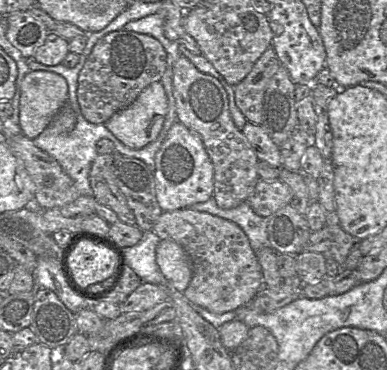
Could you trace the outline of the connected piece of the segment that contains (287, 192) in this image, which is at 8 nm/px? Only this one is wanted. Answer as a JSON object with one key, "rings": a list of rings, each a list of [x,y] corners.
{"rings":[[[280,178],[274,181],[258,179],[254,191],[247,198],[253,211],[265,218],[290,204],[291,200],[291,189]]]}

